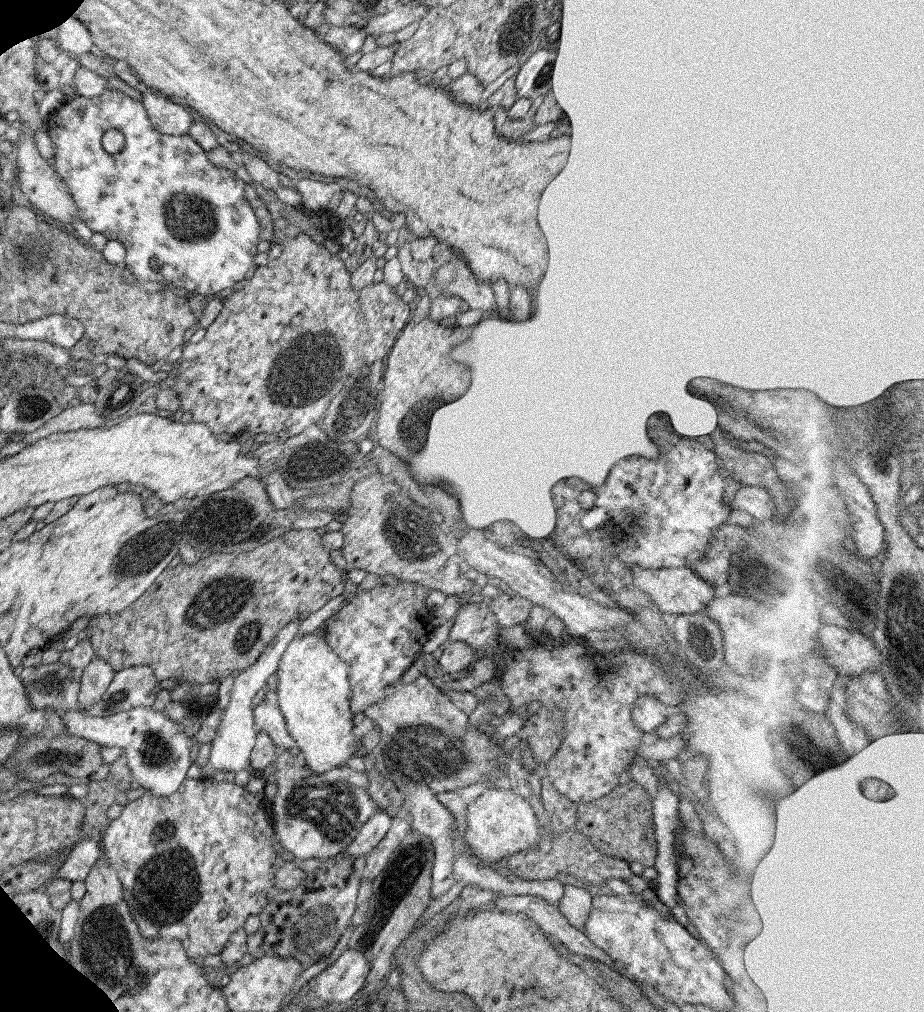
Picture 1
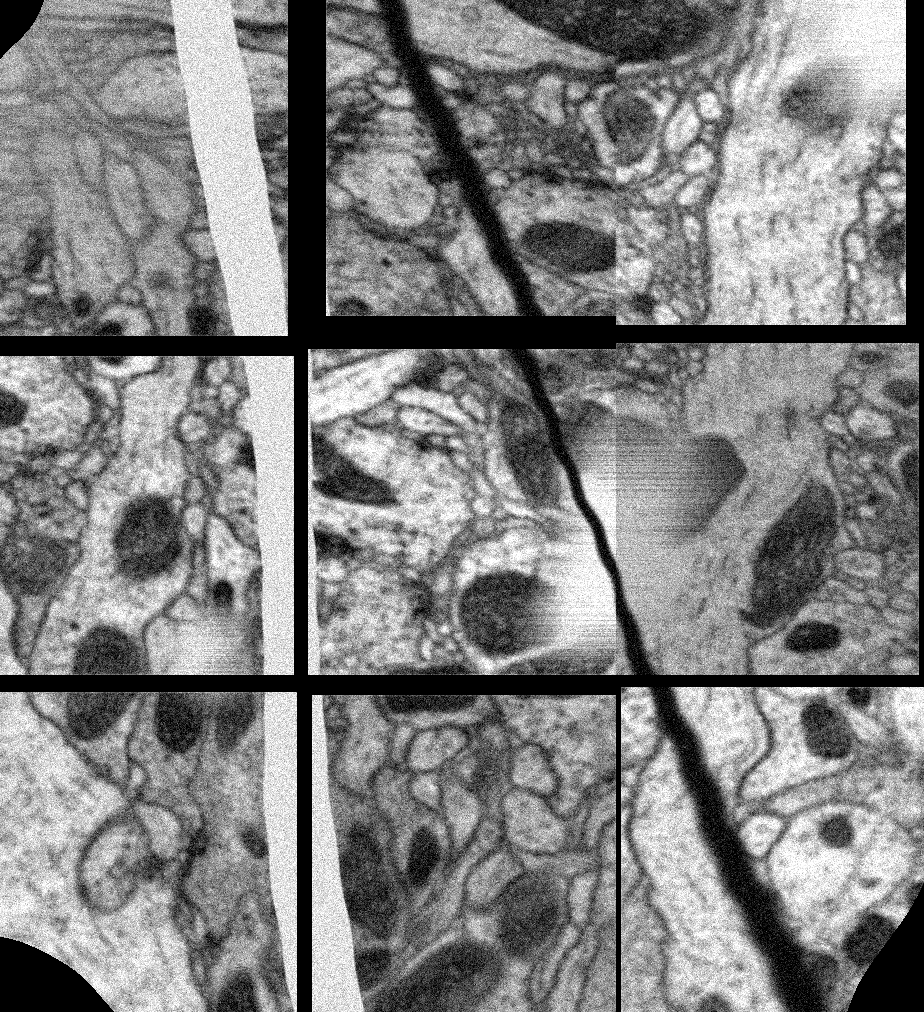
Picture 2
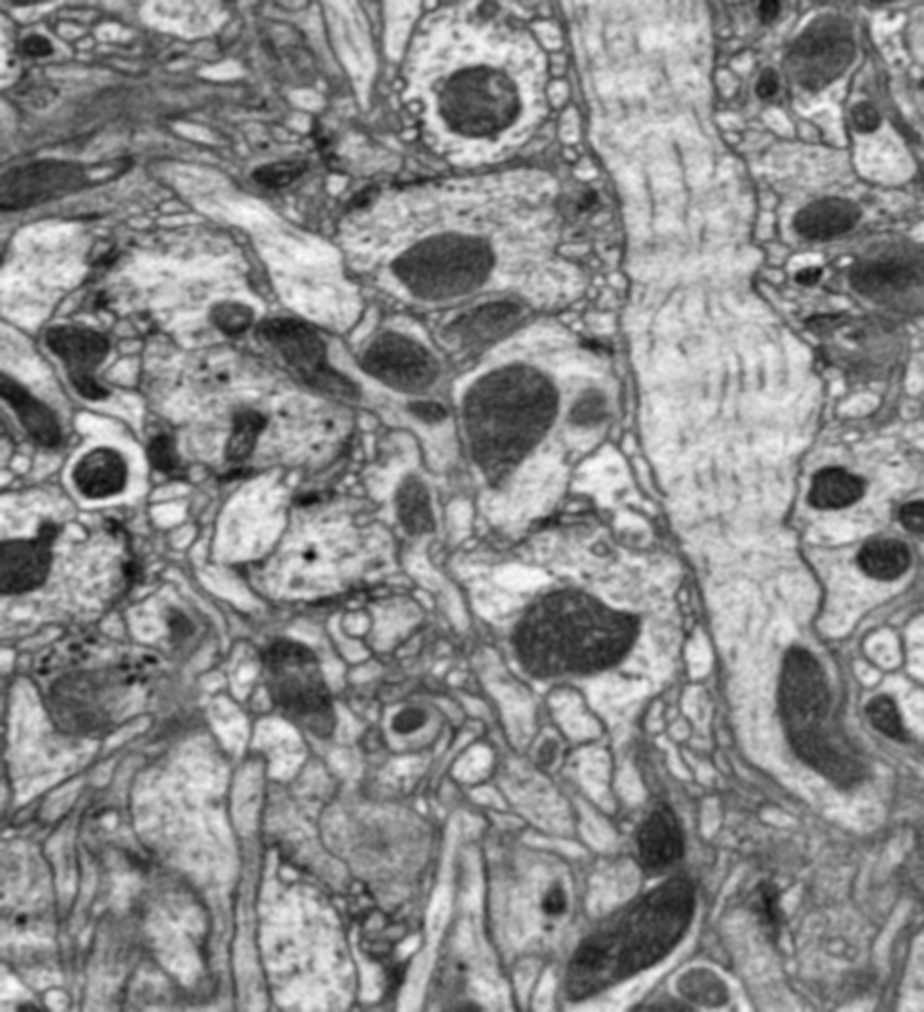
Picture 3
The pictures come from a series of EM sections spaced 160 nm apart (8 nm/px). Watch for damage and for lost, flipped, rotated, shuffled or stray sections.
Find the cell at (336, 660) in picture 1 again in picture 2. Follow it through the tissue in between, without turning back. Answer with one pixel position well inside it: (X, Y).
(361, 386)

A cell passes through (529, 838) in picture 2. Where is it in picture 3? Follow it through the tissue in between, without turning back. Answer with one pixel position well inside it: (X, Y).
(590, 768)

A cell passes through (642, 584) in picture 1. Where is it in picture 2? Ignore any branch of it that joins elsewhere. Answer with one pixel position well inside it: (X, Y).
(530, 769)

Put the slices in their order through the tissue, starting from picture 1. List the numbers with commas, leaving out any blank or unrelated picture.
1, 3, 2

